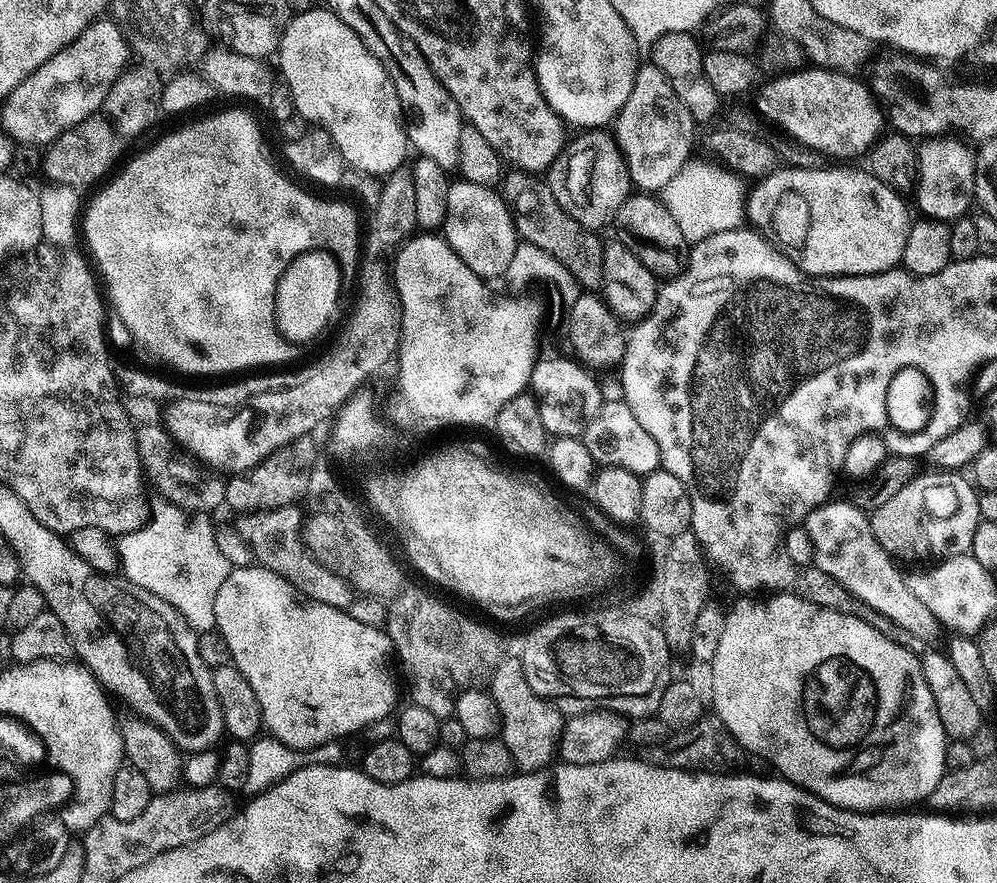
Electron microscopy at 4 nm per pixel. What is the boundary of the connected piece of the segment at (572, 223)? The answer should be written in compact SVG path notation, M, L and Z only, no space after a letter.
M509 167L498 185L498 191L510 210L516 235L521 241L532 243L556 258L572 274L581 289L595 292L603 289L603 239L600 240L593 229L582 226L574 218L570 218L570 214L566 214L566 210L558 206L554 194L539 175Z

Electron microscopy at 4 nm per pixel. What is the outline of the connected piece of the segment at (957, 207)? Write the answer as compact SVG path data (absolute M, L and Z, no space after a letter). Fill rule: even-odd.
M930 138L916 154L916 208L921 217L951 222L969 211L976 198L976 157L956 138ZM960 143L960 144L959 144Z

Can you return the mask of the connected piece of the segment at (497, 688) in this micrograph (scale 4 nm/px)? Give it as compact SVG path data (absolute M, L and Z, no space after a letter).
M505 655L496 665L492 671L490 691L500 711L498 736L506 750L510 750L513 765L520 772L538 772L549 767L558 752L565 713L559 712L552 703L530 690L530 682L526 682L524 667L516 655Z

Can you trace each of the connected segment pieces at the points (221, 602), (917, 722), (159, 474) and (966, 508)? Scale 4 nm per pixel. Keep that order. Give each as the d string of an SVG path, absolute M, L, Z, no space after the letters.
M259 566L233 568L231 574L226 578L226 582L222 582L222 590L218 590L218 598L214 598L214 618L216 619L215 631L220 632L230 648L231 663L236 665L242 678L246 678L246 682L250 682L250 687L254 689L254 695L258 697L258 706L262 706L264 728L288 747L311 749L332 741L343 741L343 736L348 736L351 732L363 733L364 728L380 719L389 717L393 713L392 707L394 707L393 710L397 707L397 677L394 672L394 677L392 677L392 672L388 669L391 664L393 667L394 653L392 640L387 631L384 628L365 626L362 622L355 621L354 618L350 618L350 614L345 609L326 606L307 598L301 598L296 588L290 582L286 582L286 578L274 574L274 570Z
M785 590L779 594L768 594L763 597L765 600L756 600L760 598L740 598L736 605L730 607L724 613L724 625L722 626L722 638L718 642L718 654L714 654L710 671L712 671L712 700L710 696L710 708L718 719L724 723L726 730L730 730L730 734L740 745L741 749L747 755L758 754L759 757L766 758L771 767L783 779L789 780L792 784L805 788L808 792L813 792L818 798L822 798L826 802L830 802L839 808L848 808L852 812L879 812L881 810L904 810L909 806L916 806L919 800L927 801L931 797L934 786L938 786L940 779L944 777L946 762L946 746L949 739L944 735L942 730L942 718L938 718L938 710L934 706L934 694L930 694L930 686L926 686L926 678L922 678L922 666L920 665L920 656L911 652L886 638L886 635L880 634L872 625L868 625L861 620L860 617L852 616L850 613L840 613L838 610L824 609L818 605L812 605L810 602L796 596L791 591Z
M163 423L135 425L136 448L140 454L140 462L146 473L147 479L160 490L159 495L169 500L171 504L177 504L179 508L185 508L193 514L212 514L216 507L224 504L225 477L219 471L205 466L195 456L186 452L168 433Z
M952 470L929 473L913 477L889 502L871 513L874 536L897 561L941 560L965 556L971 551L974 530L981 521L977 489L961 473Z

